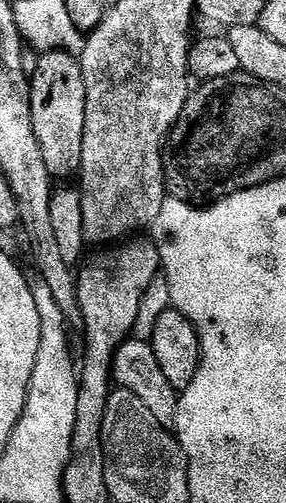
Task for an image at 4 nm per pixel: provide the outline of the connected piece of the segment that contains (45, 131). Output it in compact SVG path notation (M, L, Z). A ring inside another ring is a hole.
M47 51L40 56L37 72L31 75L29 92L31 93L31 121L35 125L35 135L39 137L39 147L43 149L43 161L47 161L49 174L57 181L69 181L81 170L83 157L83 133L85 132L85 114L87 113L87 89L83 81L81 60L70 51Z

